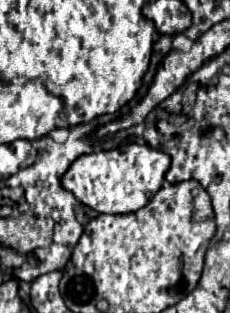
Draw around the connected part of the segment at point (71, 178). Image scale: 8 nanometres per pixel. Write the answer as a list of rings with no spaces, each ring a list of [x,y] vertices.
[[[128,144],[114,150],[102,150],[82,154],[72,162],[62,176],[62,186],[74,194],[74,198],[102,214],[130,214],[146,206],[150,198],[164,184],[164,174],[170,168],[170,156],[150,146]]]

